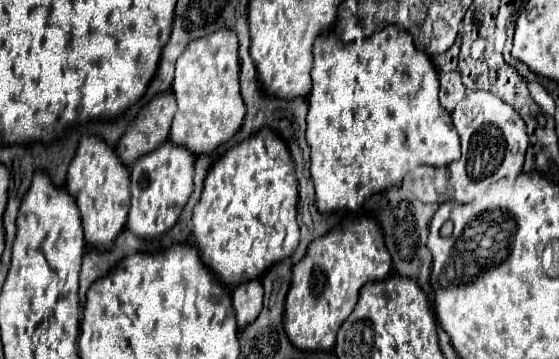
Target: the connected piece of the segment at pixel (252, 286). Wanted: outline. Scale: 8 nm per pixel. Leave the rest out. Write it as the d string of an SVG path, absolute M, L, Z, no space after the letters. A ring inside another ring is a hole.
M259 279L241 283L233 289L233 307L237 313L237 325L243 329L257 317L263 301L263 285Z

